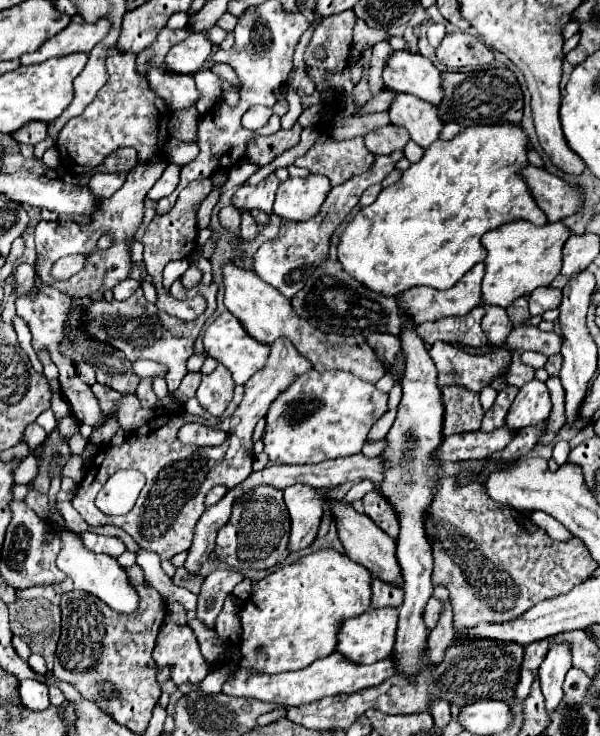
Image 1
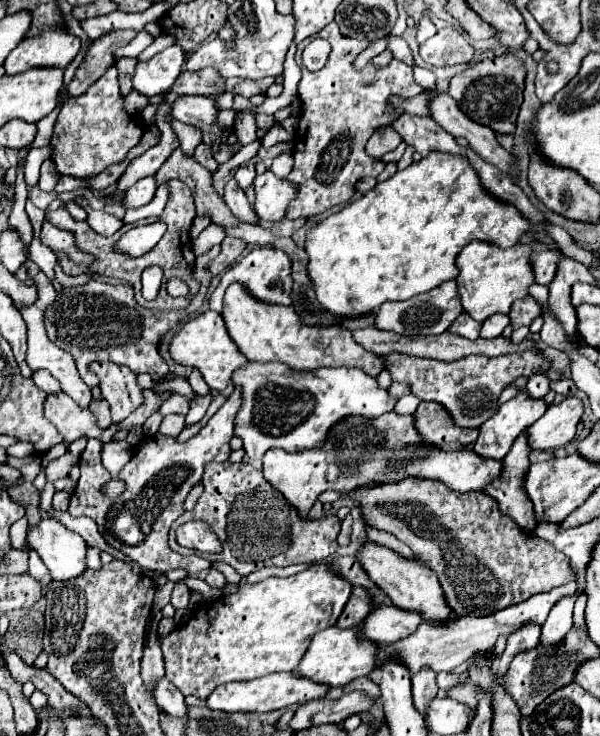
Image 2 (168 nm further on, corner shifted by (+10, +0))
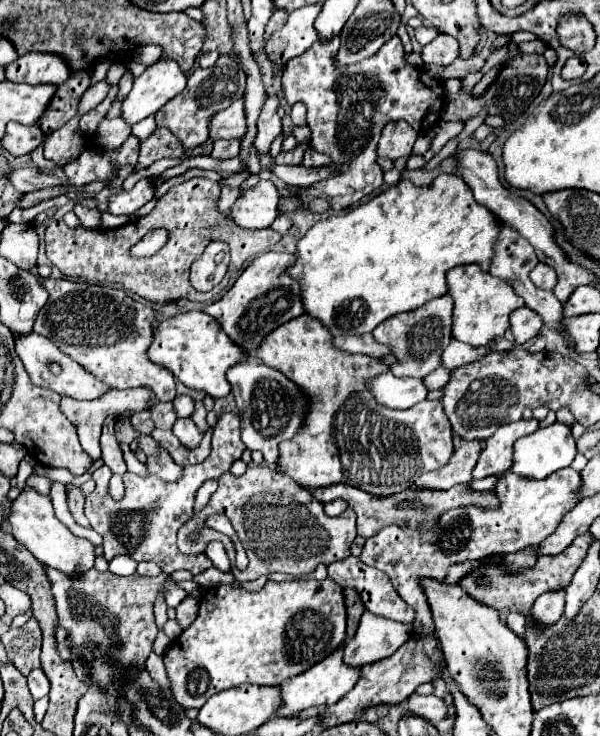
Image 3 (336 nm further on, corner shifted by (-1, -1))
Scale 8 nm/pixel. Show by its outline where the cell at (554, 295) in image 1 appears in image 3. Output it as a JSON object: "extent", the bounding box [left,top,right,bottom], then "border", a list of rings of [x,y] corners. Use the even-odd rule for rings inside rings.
{"extent":[510,307,542,345],"border":[[[520,307],[510,313],[510,331],[518,345],[534,339],[542,327],[538,313],[532,313],[528,307]]]}

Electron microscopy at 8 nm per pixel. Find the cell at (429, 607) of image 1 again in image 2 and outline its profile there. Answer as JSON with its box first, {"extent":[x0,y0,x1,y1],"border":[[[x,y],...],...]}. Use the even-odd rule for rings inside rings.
{"extent":[361,600,423,646],"border":[[[387,600],[385,604],[381,604],[381,608],[375,608],[371,612],[369,620],[363,622],[361,636],[381,646],[387,646],[413,634],[421,622],[423,622],[421,612],[409,612],[397,608]]]}

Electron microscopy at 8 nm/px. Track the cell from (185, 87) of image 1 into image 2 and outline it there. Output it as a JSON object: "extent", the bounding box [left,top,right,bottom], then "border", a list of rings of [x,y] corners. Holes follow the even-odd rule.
{"extent":[171,94,221,146],"border":[[[185,94],[185,96],[177,96],[177,100],[171,104],[171,112],[177,120],[197,126],[203,132],[203,142],[209,146],[217,146],[221,144],[221,130],[213,126],[215,116],[217,116],[217,108],[213,104],[213,100],[209,96],[199,96],[199,94]]]}

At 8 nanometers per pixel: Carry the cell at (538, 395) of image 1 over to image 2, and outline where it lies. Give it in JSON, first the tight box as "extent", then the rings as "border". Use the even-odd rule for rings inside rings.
{"extent":[473,390,547,458],"border":[[[517,390],[517,394],[501,404],[497,412],[479,428],[479,438],[473,444],[479,456],[489,458],[505,458],[513,440],[529,428],[541,414],[545,414],[547,404],[545,400],[531,398],[525,390]]]}

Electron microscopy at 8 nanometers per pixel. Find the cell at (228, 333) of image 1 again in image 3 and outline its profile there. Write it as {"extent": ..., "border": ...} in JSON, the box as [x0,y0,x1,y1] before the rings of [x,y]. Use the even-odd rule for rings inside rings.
{"extent":[148,311,248,399],"border":[[[202,311],[178,313],[174,317],[162,319],[152,335],[152,345],[148,347],[150,361],[168,369],[176,377],[176,381],[184,383],[186,387],[194,391],[204,391],[214,399],[226,397],[230,393],[224,373],[232,365],[236,365],[236,361],[248,357],[238,345],[232,345],[232,341],[224,337],[218,321],[214,321]]]}

